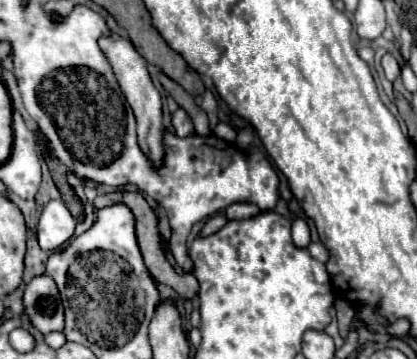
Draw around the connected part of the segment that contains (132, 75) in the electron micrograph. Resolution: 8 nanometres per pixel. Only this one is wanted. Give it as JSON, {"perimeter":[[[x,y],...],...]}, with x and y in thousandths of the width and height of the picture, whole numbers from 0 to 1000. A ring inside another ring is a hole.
{"perimeter":[[[252,100],[237,111],[237,128],[247,134],[252,156],[261,162],[276,217],[329,329],[329,384],[333,384],[333,412],[343,418],[343,429],[372,457],[386,462],[391,440],[396,440],[396,418],[386,401],[386,368],[391,368],[391,345],[386,345],[386,262],[381,251],[367,240],[362,212],[353,201],[348,167],[329,150],[329,139],[319,134],[319,123],[309,117],[309,106],[300,100]]]}

